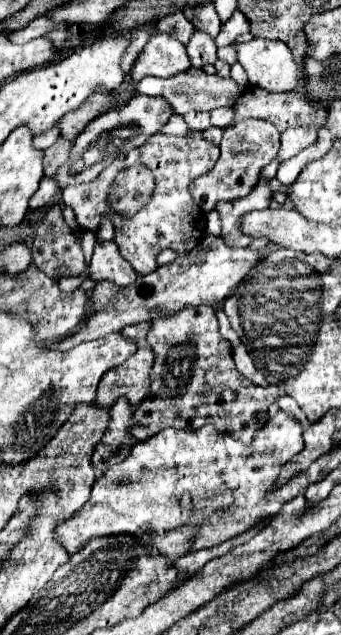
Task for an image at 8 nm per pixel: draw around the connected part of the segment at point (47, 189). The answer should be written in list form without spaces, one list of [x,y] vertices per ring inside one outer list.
[[[44,176],[40,180],[40,188],[36,190],[34,198],[30,200],[30,208],[42,208],[42,206],[46,206],[48,202],[54,200],[54,196],[58,194],[58,190],[60,190],[60,186],[58,186],[56,178],[54,176]]]

